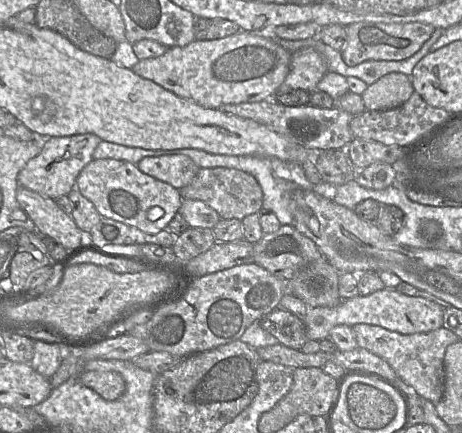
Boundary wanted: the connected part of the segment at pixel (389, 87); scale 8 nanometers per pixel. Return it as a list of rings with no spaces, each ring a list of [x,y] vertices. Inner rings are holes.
[[[390,72],[368,85],[361,97],[368,110],[388,110],[401,106],[413,92],[410,76]]]

